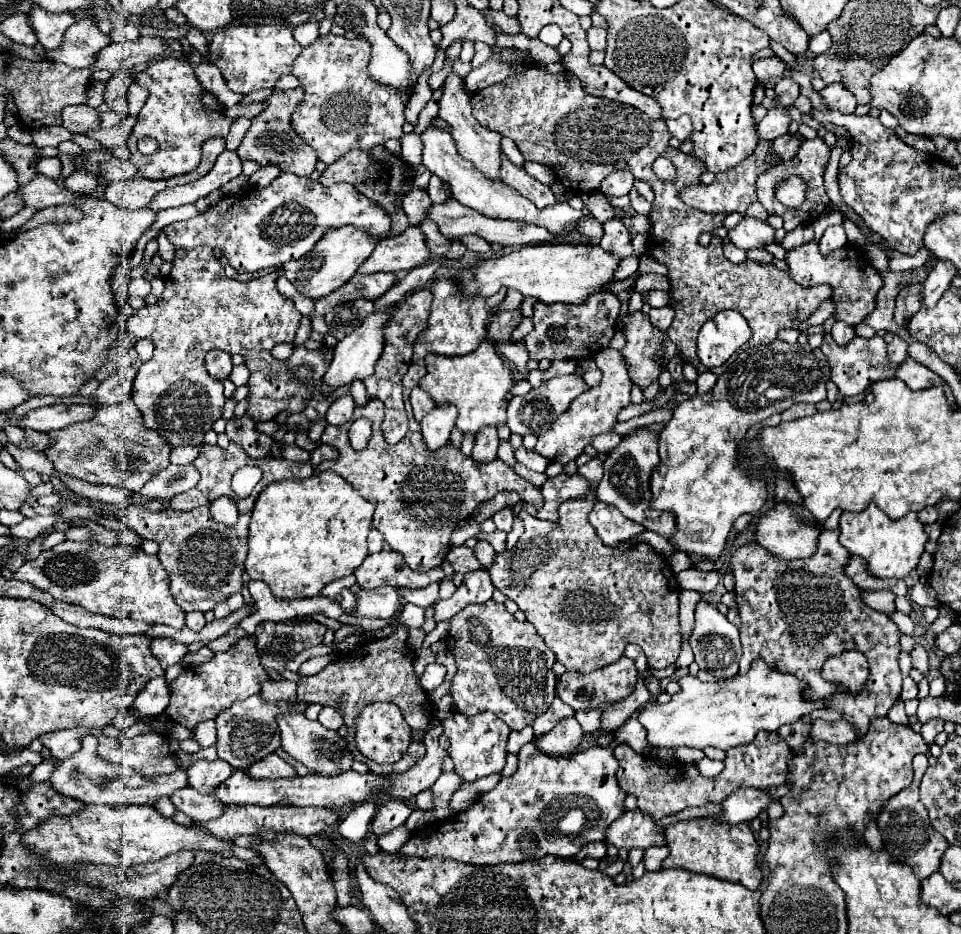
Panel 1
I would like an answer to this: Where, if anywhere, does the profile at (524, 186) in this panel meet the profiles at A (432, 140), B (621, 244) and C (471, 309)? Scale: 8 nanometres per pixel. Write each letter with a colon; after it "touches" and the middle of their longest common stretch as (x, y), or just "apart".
A: touches (527, 198)
B: apart
C: apart

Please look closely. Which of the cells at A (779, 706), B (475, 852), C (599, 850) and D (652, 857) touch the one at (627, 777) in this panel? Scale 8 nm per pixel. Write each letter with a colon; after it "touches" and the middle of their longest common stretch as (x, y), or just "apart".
A: touches (753, 739)
B: touches (616, 771)
C: apart
D: apart

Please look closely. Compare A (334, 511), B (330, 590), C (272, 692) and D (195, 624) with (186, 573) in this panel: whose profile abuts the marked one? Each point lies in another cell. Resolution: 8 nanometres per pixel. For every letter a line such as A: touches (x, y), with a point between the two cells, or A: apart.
A: touches (253, 507)
B: apart
C: apart
D: touches (195, 611)

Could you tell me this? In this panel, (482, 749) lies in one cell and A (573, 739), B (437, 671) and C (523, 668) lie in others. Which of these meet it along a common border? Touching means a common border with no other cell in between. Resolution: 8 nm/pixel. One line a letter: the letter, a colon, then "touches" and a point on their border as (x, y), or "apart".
A: apart
B: apart
C: touches (484, 712)

